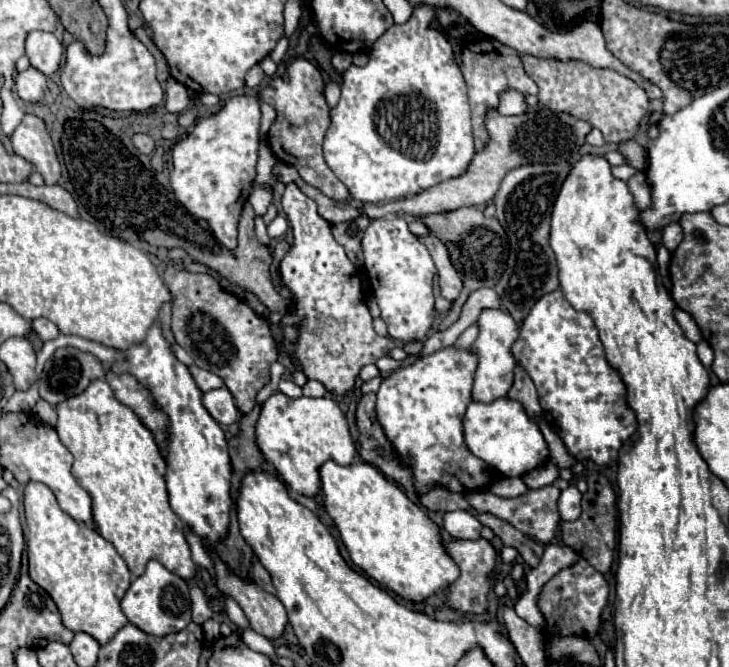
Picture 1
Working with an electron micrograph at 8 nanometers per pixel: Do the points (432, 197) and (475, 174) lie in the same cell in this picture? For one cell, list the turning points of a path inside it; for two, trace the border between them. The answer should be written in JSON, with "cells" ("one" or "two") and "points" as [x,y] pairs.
{"cells":"one","points":[[453,185]]}

